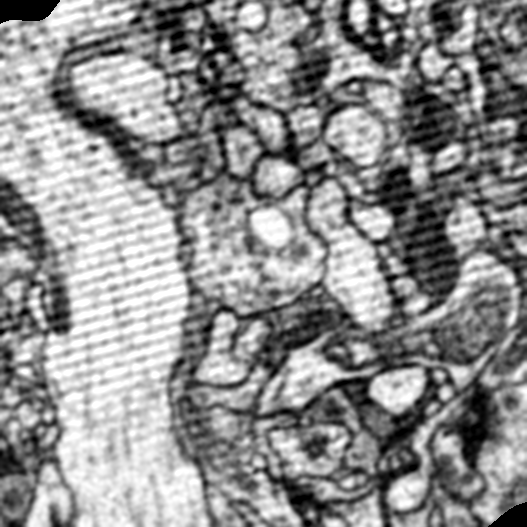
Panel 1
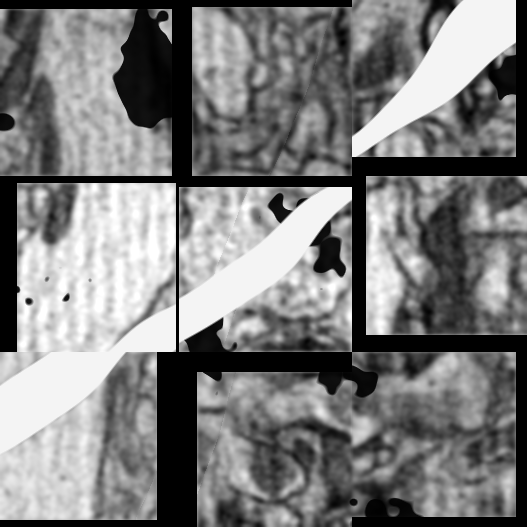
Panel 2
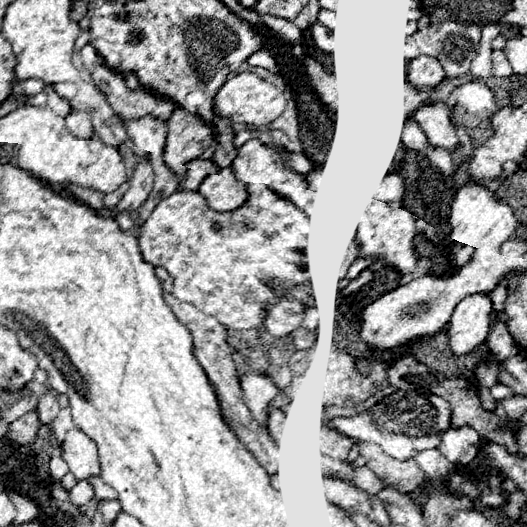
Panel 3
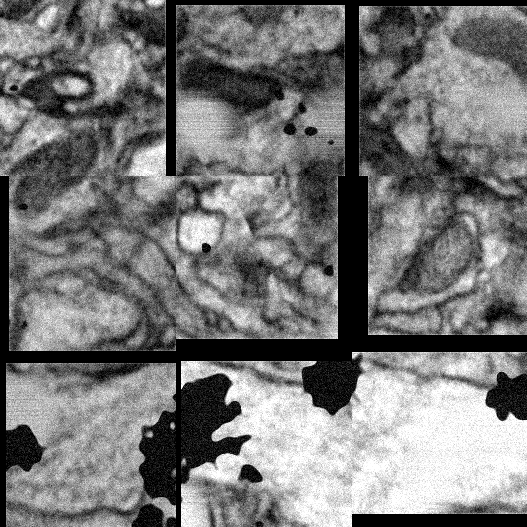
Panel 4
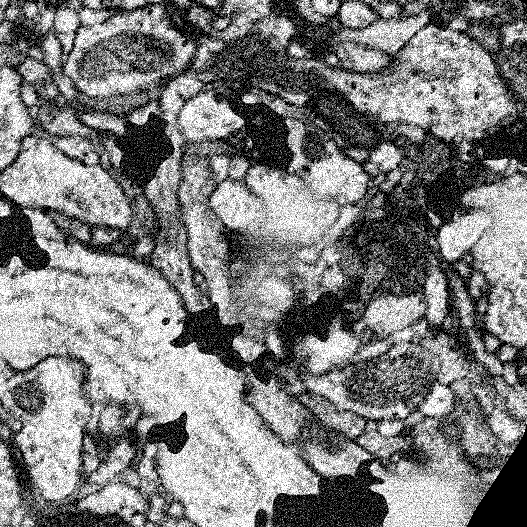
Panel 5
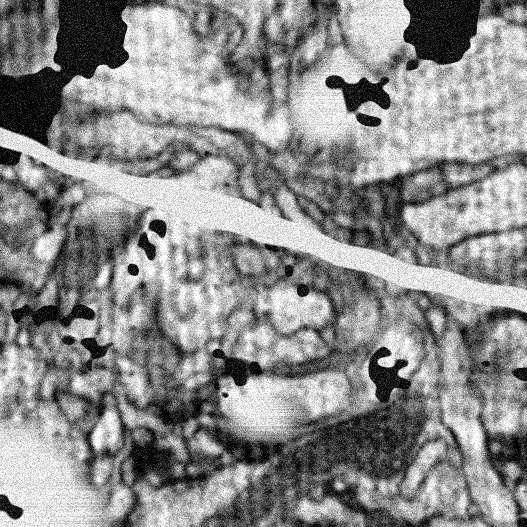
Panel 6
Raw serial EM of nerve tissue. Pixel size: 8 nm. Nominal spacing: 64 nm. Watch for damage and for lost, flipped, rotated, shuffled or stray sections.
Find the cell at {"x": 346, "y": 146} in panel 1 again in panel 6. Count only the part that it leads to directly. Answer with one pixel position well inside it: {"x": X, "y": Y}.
{"x": 396, "y": 351}

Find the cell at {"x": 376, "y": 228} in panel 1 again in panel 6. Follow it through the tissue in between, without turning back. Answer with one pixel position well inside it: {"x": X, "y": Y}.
{"x": 200, "y": 444}

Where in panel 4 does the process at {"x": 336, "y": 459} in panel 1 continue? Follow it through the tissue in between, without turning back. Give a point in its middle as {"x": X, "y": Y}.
{"x": 447, "y": 266}

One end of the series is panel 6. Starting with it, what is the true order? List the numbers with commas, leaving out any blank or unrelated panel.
6, 5, 4, 3, 2, 1

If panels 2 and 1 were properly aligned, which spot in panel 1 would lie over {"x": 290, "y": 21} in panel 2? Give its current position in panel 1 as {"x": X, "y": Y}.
{"x": 171, "y": 23}

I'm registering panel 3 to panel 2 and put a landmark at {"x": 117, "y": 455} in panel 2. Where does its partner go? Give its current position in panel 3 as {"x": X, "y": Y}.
{"x": 329, "y": 480}

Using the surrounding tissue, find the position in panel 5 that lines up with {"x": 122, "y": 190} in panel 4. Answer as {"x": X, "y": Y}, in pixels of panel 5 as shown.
{"x": 176, "y": 103}

